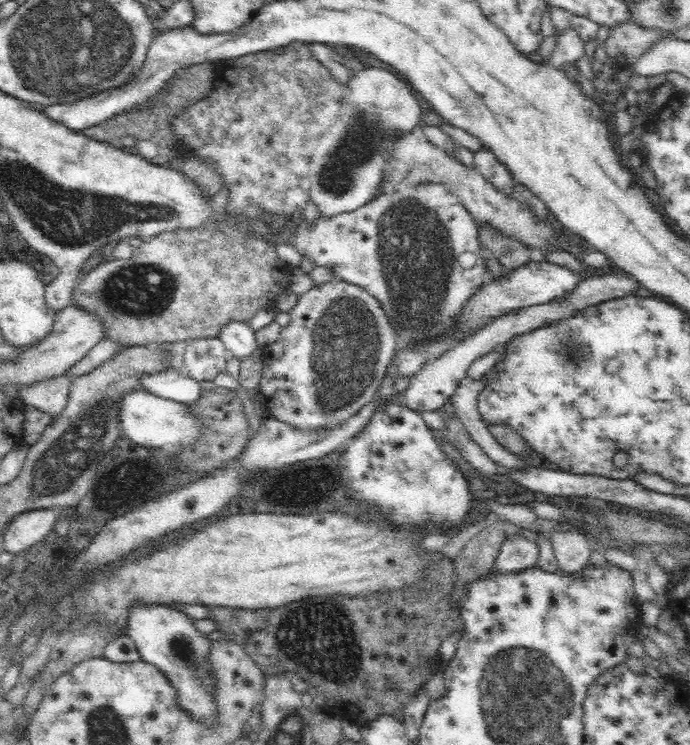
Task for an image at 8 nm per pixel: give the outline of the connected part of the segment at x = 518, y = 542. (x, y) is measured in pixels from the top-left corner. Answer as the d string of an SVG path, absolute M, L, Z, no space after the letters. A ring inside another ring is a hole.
M526 532L512 536L512 540L505 540L500 555L492 565L491 576L520 574L524 570L532 570L536 567L539 550L534 543L535 540L536 537Z

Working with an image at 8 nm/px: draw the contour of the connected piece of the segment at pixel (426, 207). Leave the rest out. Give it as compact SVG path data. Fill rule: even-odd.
M430 182L430 184L415 185L414 187L405 186L403 189L394 192L394 194L380 196L380 198L376 198L376 200L371 200L363 204L354 212L346 212L346 214L340 214L340 216L330 218L330 220L320 217L316 224L308 225L303 219L300 222L298 234L290 240L290 244L297 246L302 256L312 259L315 265L332 269L336 278L364 286L367 290L370 290L374 296L382 301L386 313L390 315L394 327L397 329L397 334L400 335L400 341L409 341L412 339L436 336L436 334L444 332L444 330L448 328L448 324L450 324L451 316L454 313L459 313L462 303L466 302L466 300L476 292L476 288L480 288L482 284L484 284L482 274L485 271L485 258L477 241L477 231L478 228L471 222L470 215L467 214L467 210L459 204L459 201L447 194L447 189L443 188L443 186L434 186L433 183Z

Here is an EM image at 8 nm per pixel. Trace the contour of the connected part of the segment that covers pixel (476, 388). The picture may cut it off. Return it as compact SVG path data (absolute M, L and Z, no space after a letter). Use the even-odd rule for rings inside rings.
M468 372L463 374L463 377L456 388L453 396L449 399L454 407L455 416L459 419L460 424L470 433L471 439L484 451L484 454L491 458L494 462L506 467L514 465L532 465L535 460L521 460L506 448L502 448L490 429L482 420L479 408L477 407L478 396L480 389L483 387L481 379L474 379L468 375Z

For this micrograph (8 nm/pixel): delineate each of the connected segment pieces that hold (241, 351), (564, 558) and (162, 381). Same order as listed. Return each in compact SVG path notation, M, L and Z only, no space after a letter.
M231 323L222 330L218 338L223 342L228 356L233 356L239 361L248 360L257 349L261 350L255 332L246 323Z
M556 532L551 537L559 570L567 576L578 575L588 568L593 551L590 540L577 532Z
M168 368L140 373L137 376L137 384L154 396L180 404L192 402L200 394L196 379Z

